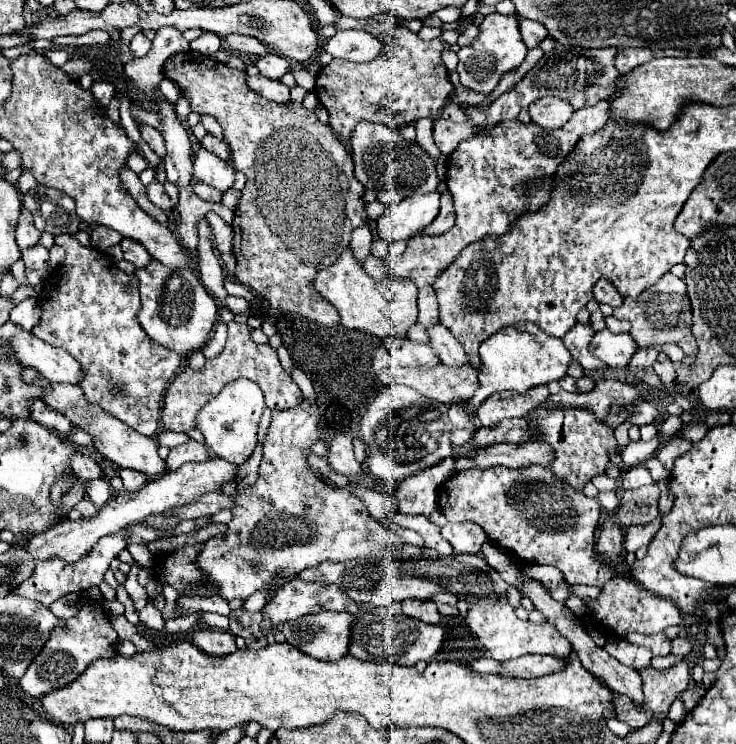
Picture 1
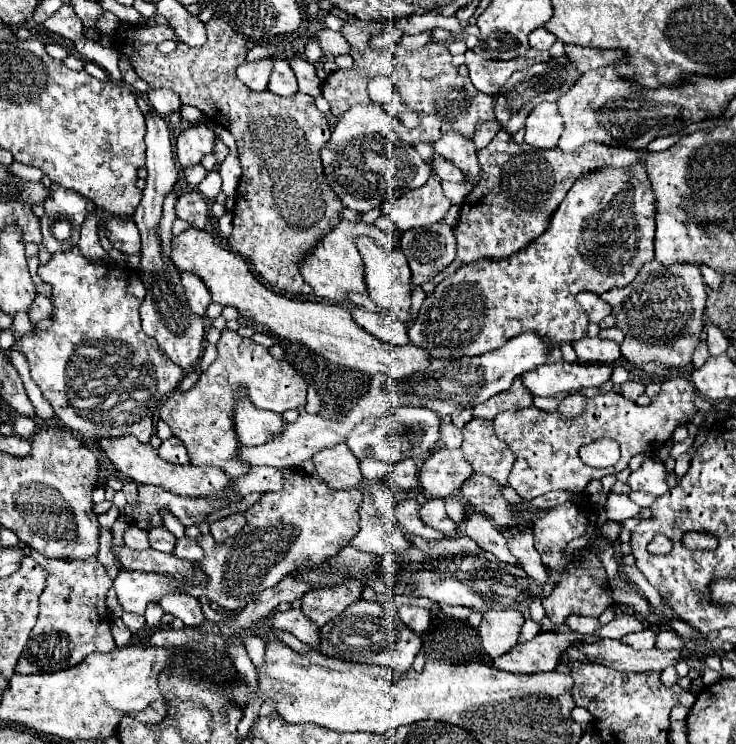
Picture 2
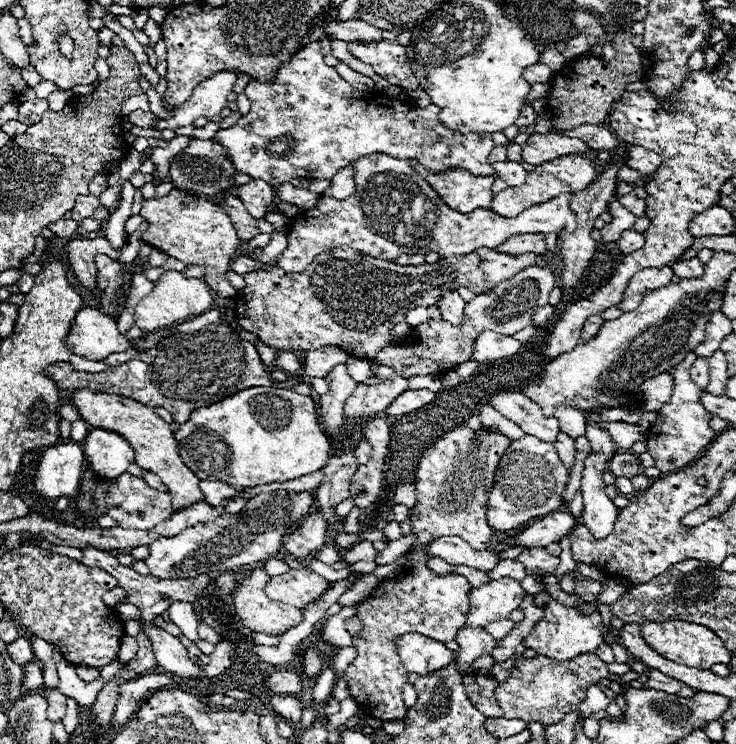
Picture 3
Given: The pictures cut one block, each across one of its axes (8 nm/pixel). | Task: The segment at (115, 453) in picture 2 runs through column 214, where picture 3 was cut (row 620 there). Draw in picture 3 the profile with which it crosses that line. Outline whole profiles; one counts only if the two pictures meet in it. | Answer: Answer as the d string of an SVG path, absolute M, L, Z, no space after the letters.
M500 578L490 584L478 586L470 590L470 616L466 618L466 626L484 628L488 622L508 618L512 610L520 606L526 592L518 580Z

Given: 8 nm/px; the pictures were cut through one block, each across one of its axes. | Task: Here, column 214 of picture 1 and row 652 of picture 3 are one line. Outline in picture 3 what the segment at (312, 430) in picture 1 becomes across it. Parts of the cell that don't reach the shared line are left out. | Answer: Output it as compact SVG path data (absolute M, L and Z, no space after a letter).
M550 600L544 610L544 618L534 626L534 630L528 634L528 638L524 638L522 644L554 660L572 660L580 654L596 652L596 648L604 644L604 632L606 632L606 626L602 622L600 612L580 614L576 608L566 608L560 602Z

